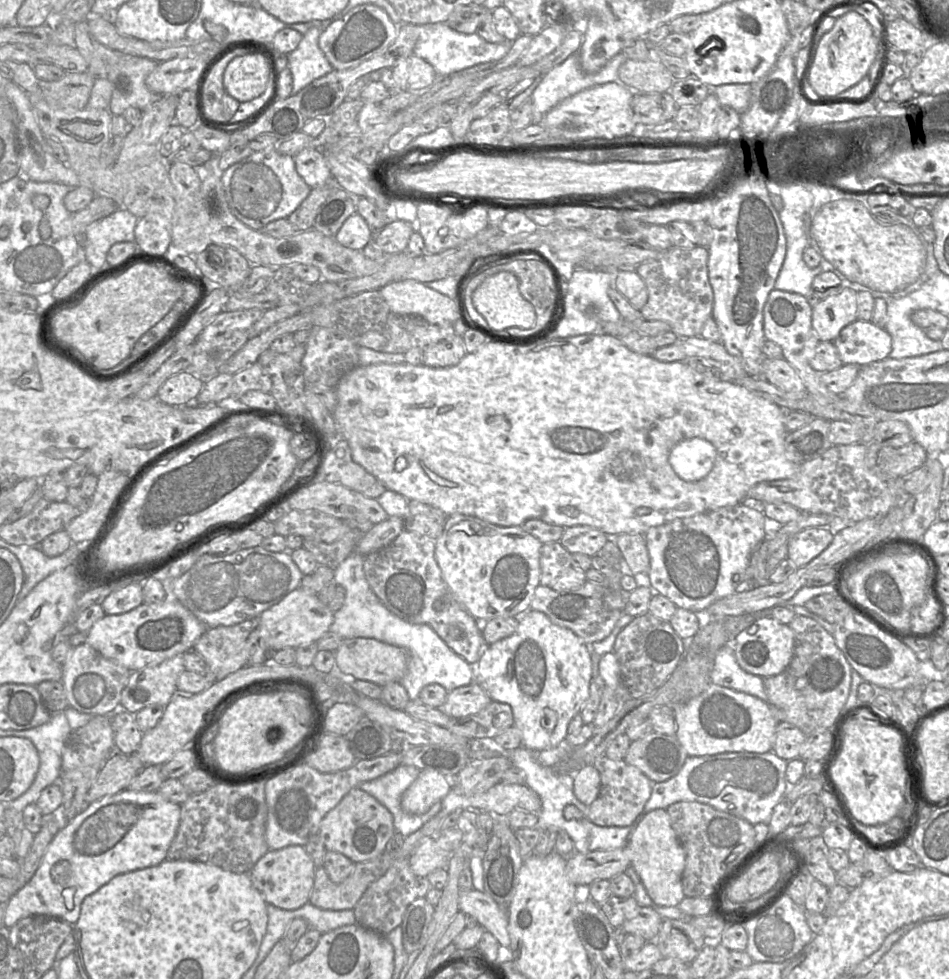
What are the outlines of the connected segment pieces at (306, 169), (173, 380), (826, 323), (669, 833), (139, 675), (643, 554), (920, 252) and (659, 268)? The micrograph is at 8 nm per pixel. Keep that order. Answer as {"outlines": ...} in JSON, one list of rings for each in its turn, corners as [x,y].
{"outlines":[[[[306,148],[294,156],[297,173],[311,188],[324,186],[332,178],[323,149]]],[[[189,371],[168,378],[160,387],[157,397],[170,405],[193,403],[204,386],[204,379]]],[[[850,288],[820,300],[812,309],[812,327],[823,342],[833,342],[844,327],[856,320],[857,292]]],[[[655,809],[647,813],[630,834],[625,848],[630,866],[640,877],[653,902],[665,907],[678,906],[685,898],[682,874],[686,854],[671,826],[667,811]]],[[[177,654],[159,664],[131,671],[119,709],[135,714],[149,705],[166,706],[175,695],[178,677],[184,670],[184,654]]],[[[619,534],[616,544],[632,575],[649,574],[650,558],[644,534]]],[[[840,199],[821,206],[812,220],[805,214],[809,246],[826,258],[851,282],[875,291],[894,293],[916,282],[924,271],[926,250],[923,237],[902,224],[882,224],[855,200]]],[[[672,247],[655,260],[645,261],[636,267],[648,290],[648,301],[640,310],[645,320],[668,323],[679,339],[700,336],[705,322],[712,316],[713,290],[708,277],[708,248],[691,249]]]]}

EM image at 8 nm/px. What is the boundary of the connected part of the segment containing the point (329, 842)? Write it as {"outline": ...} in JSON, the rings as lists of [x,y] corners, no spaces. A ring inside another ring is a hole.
{"outline":[[[355,787],[324,816],[318,834],[327,851],[339,852],[359,863],[380,855],[394,832],[391,812],[372,795]]]}

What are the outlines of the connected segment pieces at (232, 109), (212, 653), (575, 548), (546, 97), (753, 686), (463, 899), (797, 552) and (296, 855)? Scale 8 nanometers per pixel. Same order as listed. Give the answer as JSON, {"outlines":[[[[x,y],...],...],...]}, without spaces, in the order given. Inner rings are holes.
{"outlines":[[[[243,49],[229,53],[212,67],[205,77],[200,89],[200,98],[202,111],[206,118],[229,121],[236,113],[240,102],[226,92],[223,85],[223,75],[230,61],[243,55],[246,55]]],[[[257,619],[211,627],[196,641],[193,650],[205,659],[214,681],[247,667],[247,639],[256,627]]],[[[576,525],[565,528],[559,541],[571,554],[581,553],[592,557],[602,550],[608,538],[596,528]]],[[[621,51],[613,56],[598,72],[587,74],[581,68],[579,53],[569,56],[564,62],[544,73],[538,86],[533,91],[531,95],[532,123],[539,124],[552,108],[578,92],[596,85],[614,82],[616,80],[621,81],[618,75],[618,69],[627,59],[628,56]]],[[[732,644],[722,647],[715,655],[710,681],[719,686],[753,695],[767,701],[764,678],[743,670],[738,664]]],[[[471,889],[460,894],[458,906],[459,911],[473,917],[500,945],[510,947],[507,913],[488,894]]],[[[810,527],[797,533],[789,543],[787,558],[796,568],[807,565],[833,541],[833,535],[823,527]]],[[[290,845],[282,849],[269,849],[254,865],[250,871],[253,885],[263,894],[266,903],[285,910],[295,910],[309,902],[315,878],[315,865],[303,846]]]]}

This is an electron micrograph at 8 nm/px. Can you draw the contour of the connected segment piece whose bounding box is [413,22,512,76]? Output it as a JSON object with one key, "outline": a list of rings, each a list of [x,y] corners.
{"outline":[[[437,22],[419,26],[419,36],[413,55],[431,64],[438,76],[447,76],[477,64],[499,60],[508,53],[511,46],[512,42],[509,40],[490,43],[481,38],[477,32],[463,34],[451,29],[445,22]]]}

